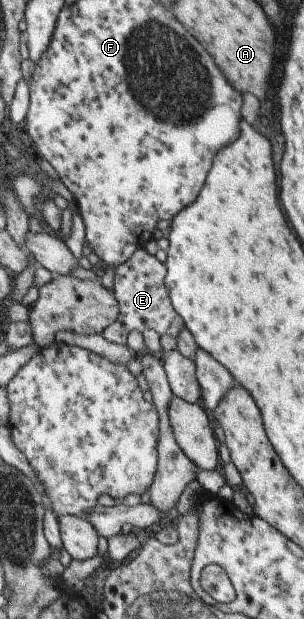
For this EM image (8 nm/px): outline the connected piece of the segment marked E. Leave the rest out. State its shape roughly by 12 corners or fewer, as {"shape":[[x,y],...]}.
{"shape":[[138,247],[114,267],[118,316],[100,334],[177,336],[183,320],[163,283],[165,264]]}

